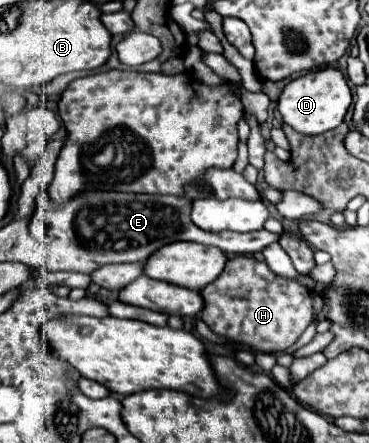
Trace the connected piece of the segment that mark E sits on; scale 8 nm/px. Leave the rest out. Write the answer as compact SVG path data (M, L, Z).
M42 189L42 193L36 199L36 211L30 221L48 221L46 229L64 229L62 247L60 243L50 243L48 271L74 271L74 273L90 273L108 263L136 263L136 261L144 263L156 249L174 241L196 241L202 245L218 247L230 255L254 255L282 237L280 233L270 233L266 229L248 233L224 231L222 235L210 235L192 223L190 203L192 201L186 197L172 197L172 195L156 197L156 195L130 195L130 193L116 193L116 191L88 191L86 195L76 195L74 199L70 199L70 203L58 207L56 203L50 203L46 189Z

